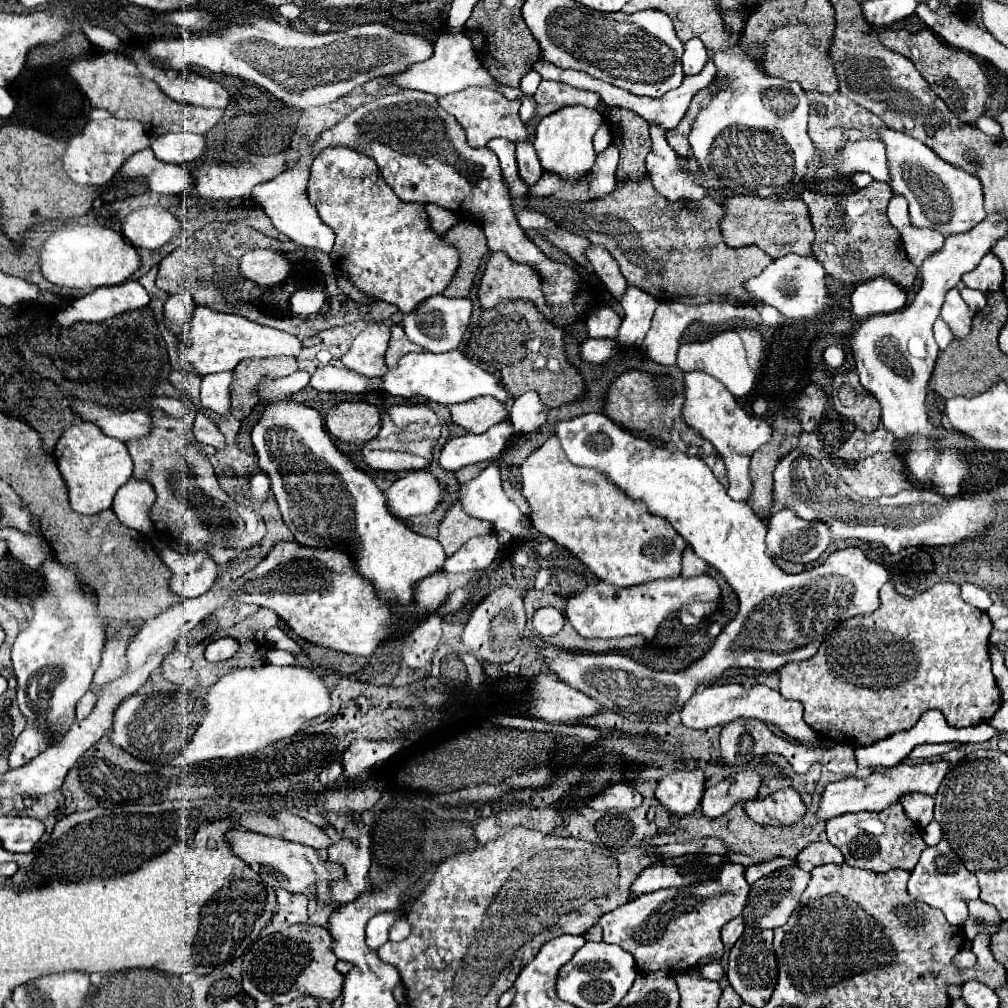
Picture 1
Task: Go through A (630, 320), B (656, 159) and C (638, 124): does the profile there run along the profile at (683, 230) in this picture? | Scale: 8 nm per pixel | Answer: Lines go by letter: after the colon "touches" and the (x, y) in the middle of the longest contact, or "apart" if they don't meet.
A: touches (645, 291)
B: touches (670, 198)
C: touches (632, 181)

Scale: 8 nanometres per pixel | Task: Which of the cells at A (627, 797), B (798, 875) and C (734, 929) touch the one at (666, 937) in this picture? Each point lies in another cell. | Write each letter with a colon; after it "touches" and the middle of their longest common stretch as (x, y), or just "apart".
A: apart
B: touches (746, 900)
C: touches (722, 928)

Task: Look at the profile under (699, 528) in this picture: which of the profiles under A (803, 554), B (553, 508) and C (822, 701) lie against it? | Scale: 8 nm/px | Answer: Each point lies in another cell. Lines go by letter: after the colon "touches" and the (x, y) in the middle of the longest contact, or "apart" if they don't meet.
A: touches (765, 543)
B: touches (621, 490)
C: touches (837, 626)

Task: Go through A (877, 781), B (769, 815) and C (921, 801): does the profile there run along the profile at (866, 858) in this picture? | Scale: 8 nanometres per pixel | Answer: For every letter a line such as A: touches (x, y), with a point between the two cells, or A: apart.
A: touches (862, 811)
B: apart
C: touches (909, 817)

